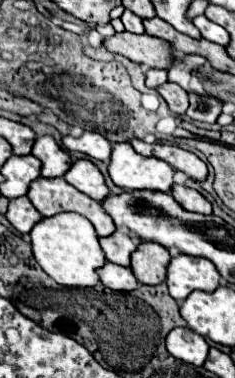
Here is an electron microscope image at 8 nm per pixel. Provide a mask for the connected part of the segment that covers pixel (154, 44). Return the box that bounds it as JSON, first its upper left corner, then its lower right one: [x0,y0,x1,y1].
[103,31,171,69]

